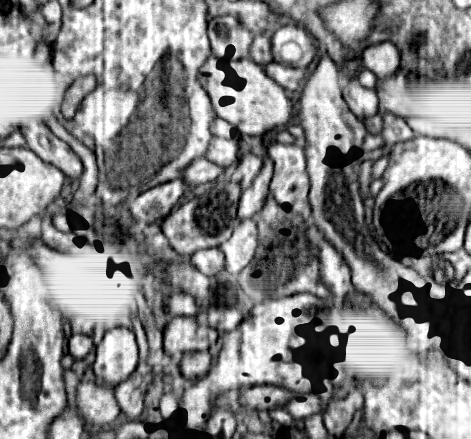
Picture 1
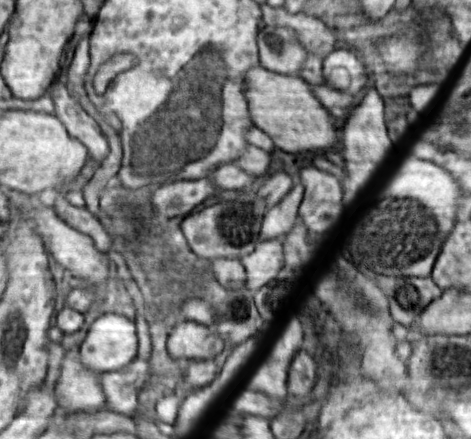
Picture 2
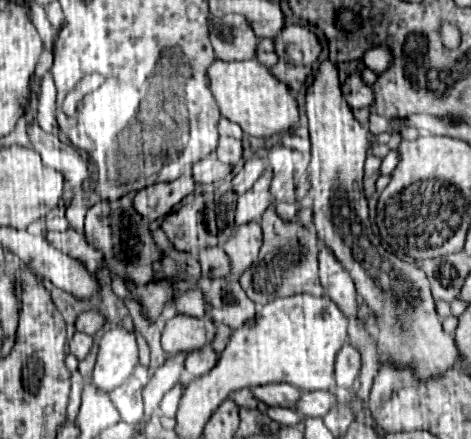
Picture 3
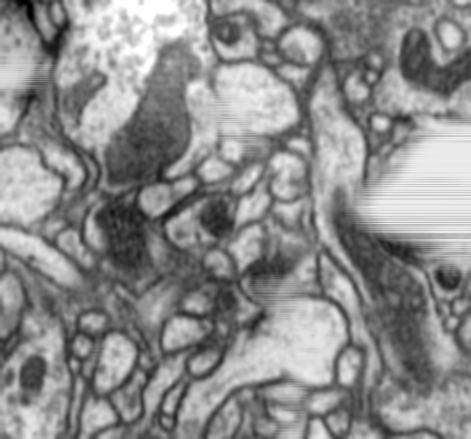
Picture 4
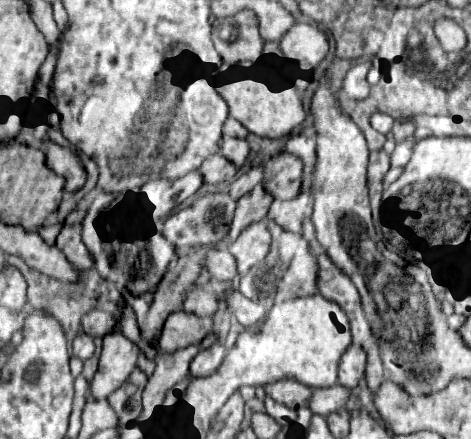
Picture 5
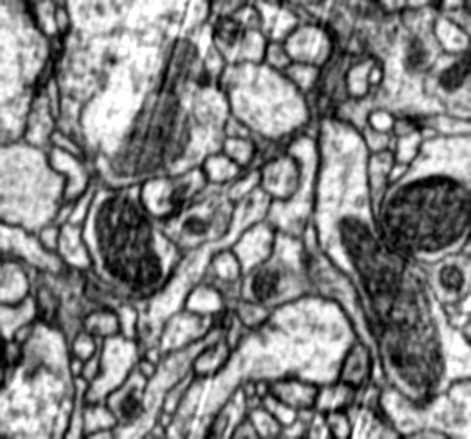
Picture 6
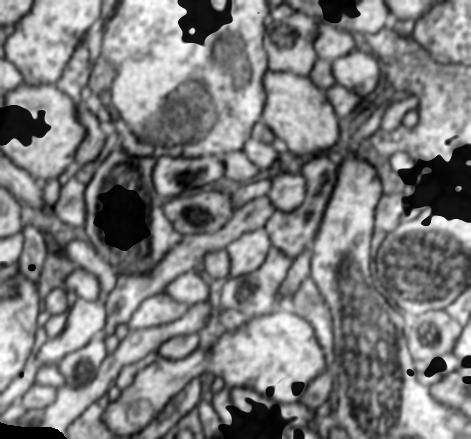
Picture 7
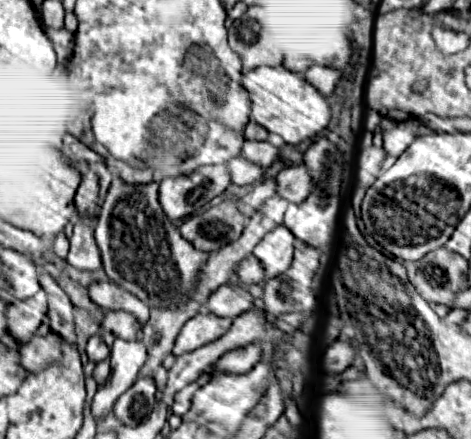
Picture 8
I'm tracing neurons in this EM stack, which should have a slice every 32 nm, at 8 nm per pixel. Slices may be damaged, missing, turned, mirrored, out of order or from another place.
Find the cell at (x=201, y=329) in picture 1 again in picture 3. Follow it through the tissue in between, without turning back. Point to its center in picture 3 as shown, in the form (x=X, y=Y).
(x=183, y=333)

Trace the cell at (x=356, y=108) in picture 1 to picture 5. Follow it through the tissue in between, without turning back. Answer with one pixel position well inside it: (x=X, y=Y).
(x=356, y=88)

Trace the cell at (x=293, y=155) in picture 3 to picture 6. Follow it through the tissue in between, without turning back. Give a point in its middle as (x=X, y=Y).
(x=278, y=179)

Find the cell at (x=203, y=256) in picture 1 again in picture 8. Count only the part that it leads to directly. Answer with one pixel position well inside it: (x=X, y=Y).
(x=252, y=272)

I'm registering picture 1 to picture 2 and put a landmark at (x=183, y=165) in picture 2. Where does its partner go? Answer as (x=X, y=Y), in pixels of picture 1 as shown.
(x=158, y=170)

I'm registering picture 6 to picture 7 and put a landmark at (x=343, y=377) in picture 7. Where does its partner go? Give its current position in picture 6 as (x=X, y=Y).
(x=381, y=343)

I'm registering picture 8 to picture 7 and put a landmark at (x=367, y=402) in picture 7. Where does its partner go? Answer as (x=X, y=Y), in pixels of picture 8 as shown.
(x=399, y=358)

